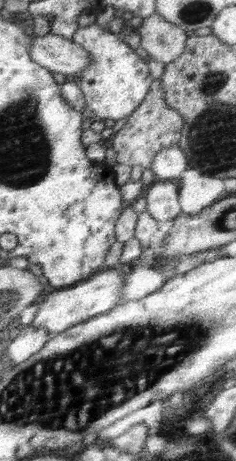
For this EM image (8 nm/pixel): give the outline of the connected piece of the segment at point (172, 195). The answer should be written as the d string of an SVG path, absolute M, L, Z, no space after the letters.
M156 181L147 186L146 191L146 212L151 214L152 218L157 221L170 220L182 213L177 181Z

